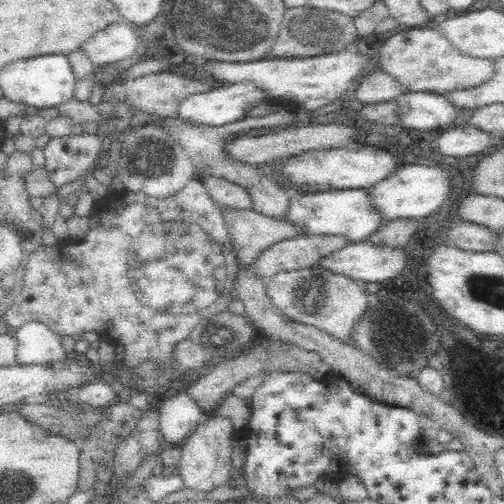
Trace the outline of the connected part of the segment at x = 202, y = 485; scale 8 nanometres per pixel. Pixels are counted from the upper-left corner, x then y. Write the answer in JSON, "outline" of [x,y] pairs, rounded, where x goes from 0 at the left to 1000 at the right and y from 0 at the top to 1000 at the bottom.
{"outline":[[[417,825],[383,853],[365,873],[359,887],[359,915],[353,923],[353,938],[363,948],[369,968],[385,972],[423,974],[452,956],[456,944],[456,901],[464,857],[460,833],[448,825]]]}

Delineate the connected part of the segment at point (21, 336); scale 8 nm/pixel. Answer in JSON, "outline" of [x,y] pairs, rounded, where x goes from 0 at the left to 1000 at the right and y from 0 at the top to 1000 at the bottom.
{"outline":[[[48,639],[32,651],[36,677],[34,722],[95,722],[103,714],[127,714],[133,700],[123,688],[123,667],[85,639]]]}

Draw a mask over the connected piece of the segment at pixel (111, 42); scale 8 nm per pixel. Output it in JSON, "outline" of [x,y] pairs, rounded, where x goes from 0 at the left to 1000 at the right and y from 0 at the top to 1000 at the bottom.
{"outline":[[[240,42],[188,63],[159,97],[183,129],[202,131],[264,111],[272,97],[272,79],[270,58]]]}

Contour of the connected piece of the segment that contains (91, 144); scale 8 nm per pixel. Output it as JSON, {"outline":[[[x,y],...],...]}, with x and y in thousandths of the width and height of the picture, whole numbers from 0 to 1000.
{"outline":[[[187,266],[101,274],[83,296],[89,337],[113,373],[181,339],[196,315],[204,274]]]}

